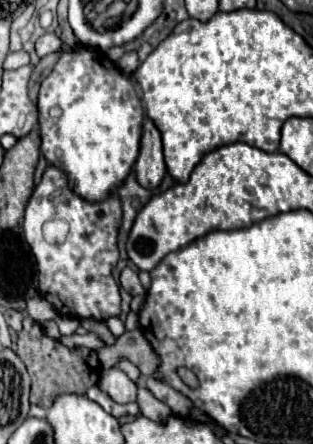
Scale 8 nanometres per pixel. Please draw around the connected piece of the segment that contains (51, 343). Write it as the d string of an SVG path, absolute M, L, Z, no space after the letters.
M18 334L18 352L16 352L22 362L28 368L28 374L32 378L32 394L30 394L30 402L38 404L42 408L50 408L50 404L54 402L56 396L60 394L84 394L90 386L94 386L98 382L98 374L100 374L100 362L94 350L88 348L66 348L62 344L58 344L54 338L46 336L42 338L42 342L30 342L30 338L26 338L26 346L22 346L22 334Z

